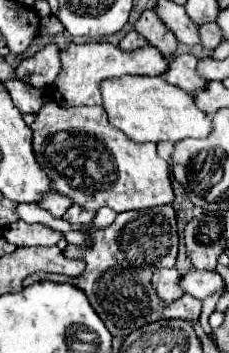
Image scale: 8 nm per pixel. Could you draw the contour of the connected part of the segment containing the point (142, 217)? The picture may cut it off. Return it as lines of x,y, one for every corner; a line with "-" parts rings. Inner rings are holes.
171,205
119,213
109,227
97,231
91,237
93,237
91,249
81,249
77,245
69,245
65,249
65,257
85,261
85,273
81,273
81,277
33,273
25,279
23,285
49,279
49,281
71,283
83,289
93,309
99,313
99,317
111,331
111,335
119,335
119,337
125,337
131,331
157,319
187,319
187,321
199,319
199,313
202,311
201,300
184,294
171,304
165,304
151,287
153,271
159,267
173,267
177,257
179,237
177,237
177,225
175,225
175,211

